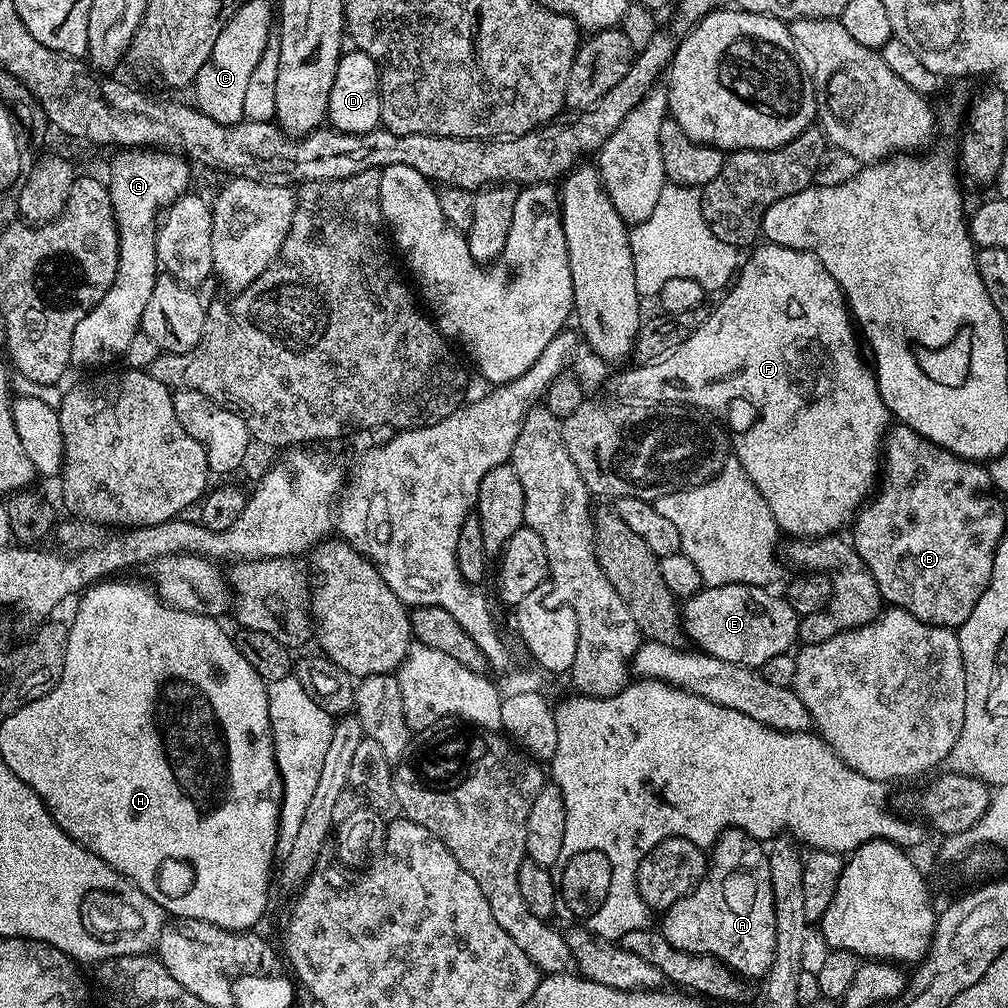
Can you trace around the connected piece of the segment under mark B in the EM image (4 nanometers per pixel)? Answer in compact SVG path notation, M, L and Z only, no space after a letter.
M899 422L893 423L884 433L882 441L882 471L878 476L878 487L871 499L856 513L854 523L851 525L851 528L853 527L852 536L850 535L852 547L862 558L862 562L866 562L866 566L878 586L881 601L885 605L901 608L914 614L914 618L927 624L958 630L962 626L962 622L966 622L966 618L970 618L974 606L978 606L978 598L982 598L982 594L992 577L996 547L1000 541L1000 535L1006 531L1004 504L999 499L1003 500L992 487L992 479L988 477L987 467L981 466L974 460L964 460L953 452L948 452L945 448L939 448L934 442L930 442L924 436L919 436L917 432L910 430L910 426Z

